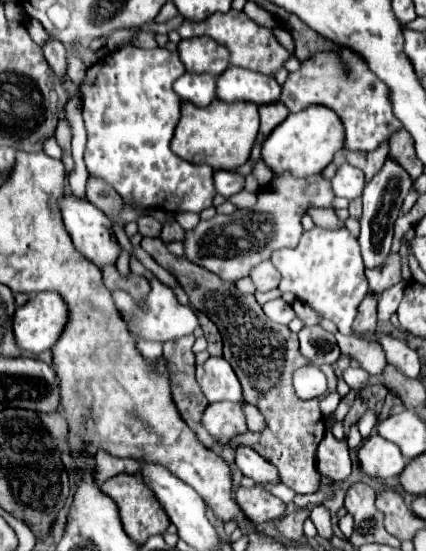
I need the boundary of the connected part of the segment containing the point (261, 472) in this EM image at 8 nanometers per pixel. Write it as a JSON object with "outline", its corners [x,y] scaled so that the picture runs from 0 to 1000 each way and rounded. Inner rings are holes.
{"outline":[[[582,809],[554,813],[554,846],[568,853],[573,864],[592,868],[606,878],[657,878],[648,846],[638,846],[638,838],[624,838],[624,831],[606,828]]]}

